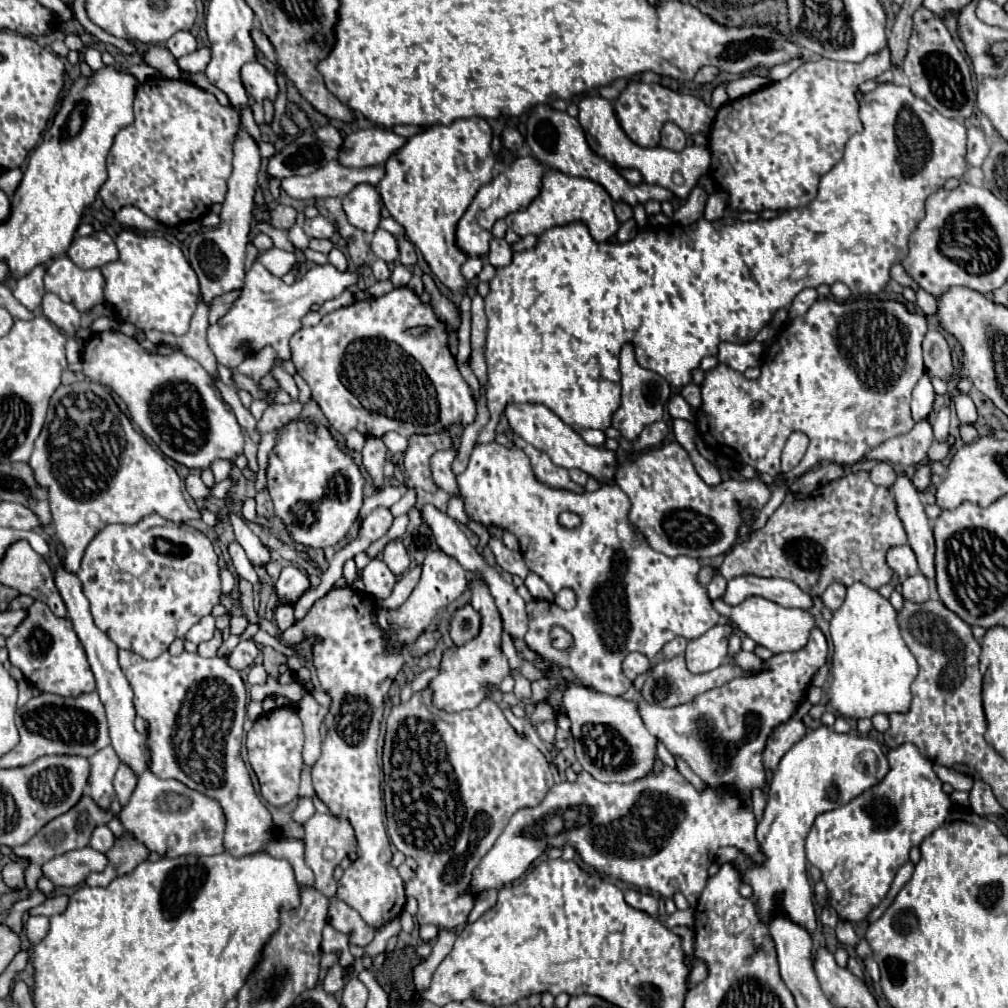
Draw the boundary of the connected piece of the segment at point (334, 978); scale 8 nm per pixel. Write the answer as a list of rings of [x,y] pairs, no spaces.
[[[335,963],[329,971],[327,971],[327,977],[323,981],[323,989],[327,993],[337,993],[339,989],[343,989],[345,985],[345,979],[343,979],[343,967],[341,963]]]

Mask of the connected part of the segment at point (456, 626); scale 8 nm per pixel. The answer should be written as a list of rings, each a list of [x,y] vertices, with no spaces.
[[[471,605],[459,609],[451,619],[453,643],[463,645],[465,641],[473,639],[479,633],[479,623],[481,623],[481,617],[479,617],[479,613],[475,613],[475,609]]]

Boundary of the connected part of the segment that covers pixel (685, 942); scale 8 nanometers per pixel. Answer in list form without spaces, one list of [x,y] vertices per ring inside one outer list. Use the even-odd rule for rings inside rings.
[[[673,927],[671,931],[673,931],[675,935],[679,935],[679,937],[681,937],[683,951],[685,951],[687,955],[691,955],[691,953],[693,953],[693,943],[695,943],[695,935],[693,935],[693,931],[691,931],[691,929],[687,929],[687,927]]]

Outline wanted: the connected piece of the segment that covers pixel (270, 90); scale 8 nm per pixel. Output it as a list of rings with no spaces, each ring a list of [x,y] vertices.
[[[247,63],[241,69],[241,81],[243,81],[247,93],[257,103],[263,103],[265,99],[269,99],[273,103],[277,99],[277,93],[279,93],[277,79],[261,63]]]

